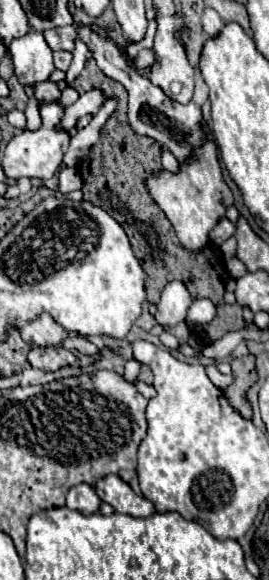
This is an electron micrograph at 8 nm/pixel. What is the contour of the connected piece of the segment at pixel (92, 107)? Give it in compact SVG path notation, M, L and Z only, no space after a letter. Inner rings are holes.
M94 89L94 91L82 93L80 99L78 99L74 105L66 107L62 121L58 123L58 129L62 129L62 131L70 131L72 127L76 127L78 119L86 117L88 113L98 113L98 109L102 107L102 103L104 103L104 97L102 97L100 91Z

